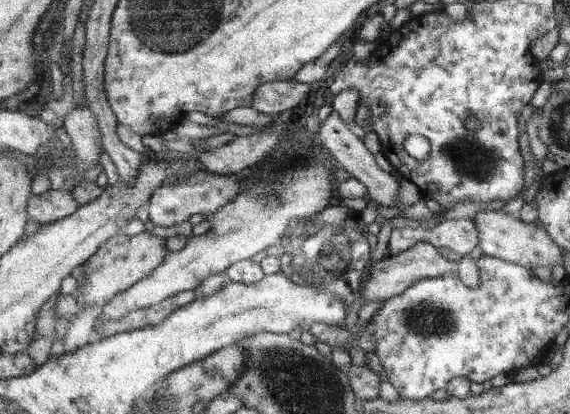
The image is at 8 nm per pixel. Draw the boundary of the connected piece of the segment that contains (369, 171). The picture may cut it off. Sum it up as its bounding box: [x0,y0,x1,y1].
[319,111,400,207]

